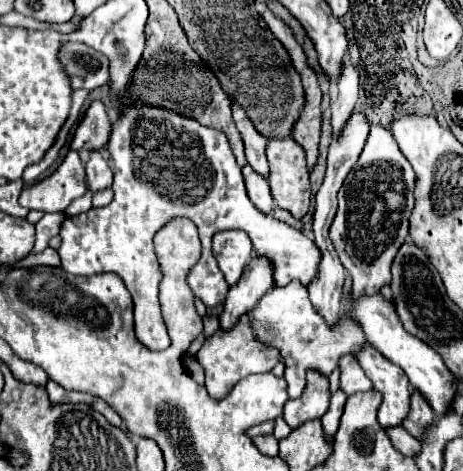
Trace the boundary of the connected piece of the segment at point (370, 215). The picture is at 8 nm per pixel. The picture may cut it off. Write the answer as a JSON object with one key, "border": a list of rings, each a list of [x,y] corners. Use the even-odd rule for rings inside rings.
{"border":[[[372,125],[364,151],[348,173],[338,193],[338,213],[330,227],[330,239],[352,277],[352,299],[360,295],[376,295],[384,285],[390,285],[390,265],[396,251],[408,235],[408,217],[414,209],[414,171],[400,153],[390,129]],[[400,177],[400,191],[392,191],[392,183]],[[370,199],[380,199],[370,203]]]}

